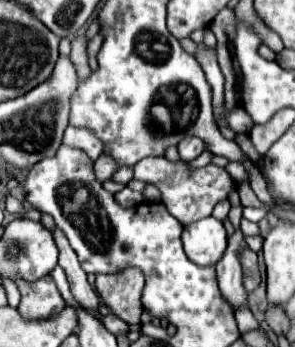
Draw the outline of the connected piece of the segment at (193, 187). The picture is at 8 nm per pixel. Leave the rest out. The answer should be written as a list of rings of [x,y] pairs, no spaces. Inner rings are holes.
[[[160,156],[160,158],[142,158],[134,166],[134,178],[154,184],[160,190],[162,202],[168,206],[168,212],[178,222],[182,222],[184,226],[190,224],[190,222],[196,222],[200,218],[210,216],[214,206],[218,202],[226,200],[228,194],[238,188],[238,184],[232,180],[232,176],[226,172],[226,168],[220,168],[220,166],[214,166],[214,164],[208,164],[204,168],[190,168],[184,160],[170,162],[164,156]]]

